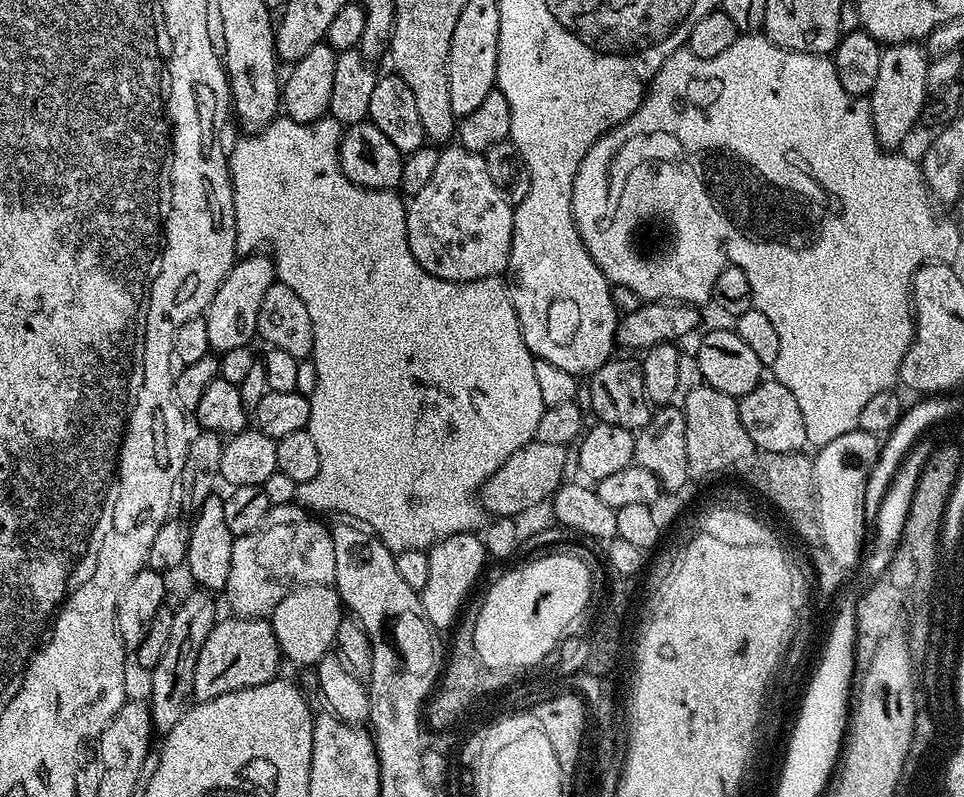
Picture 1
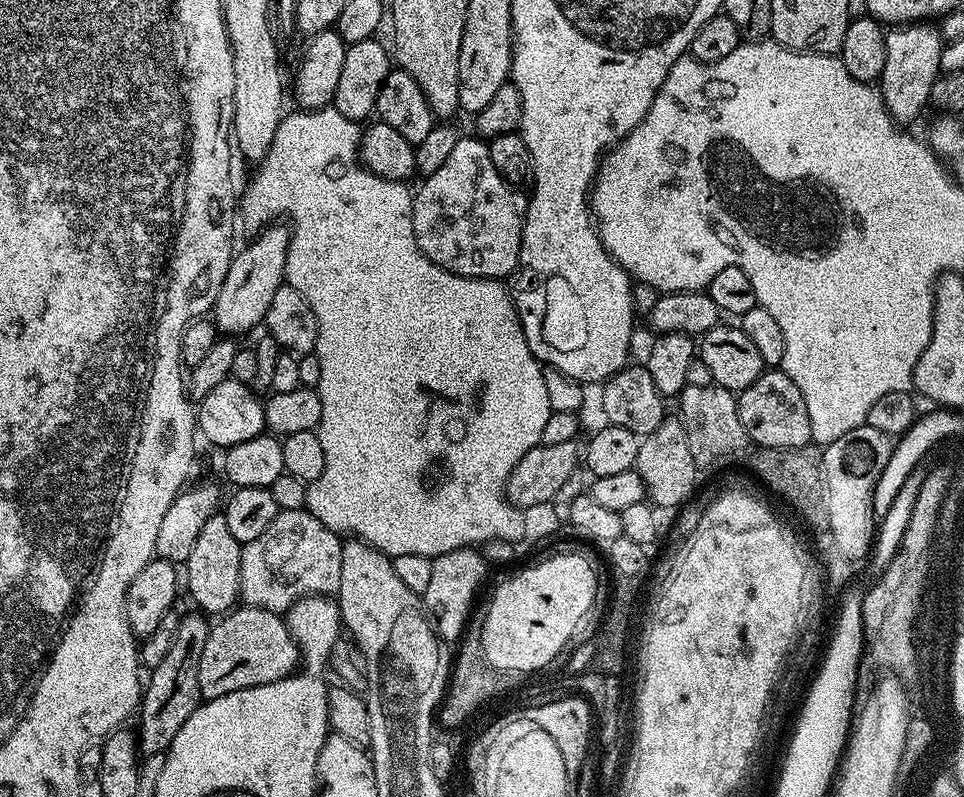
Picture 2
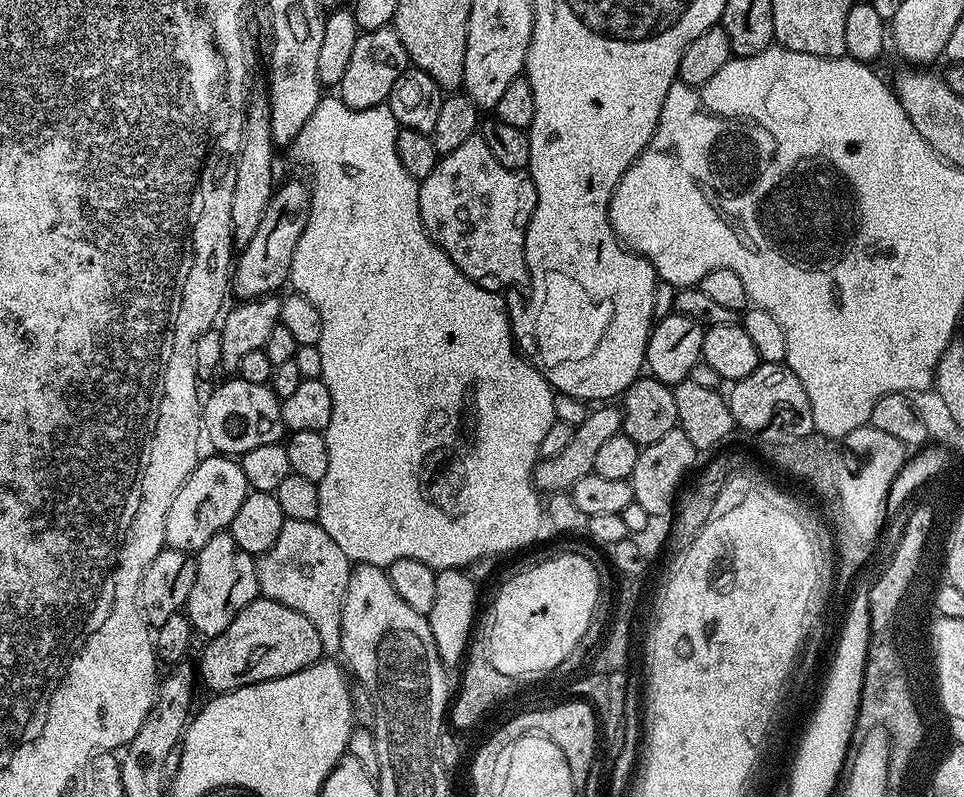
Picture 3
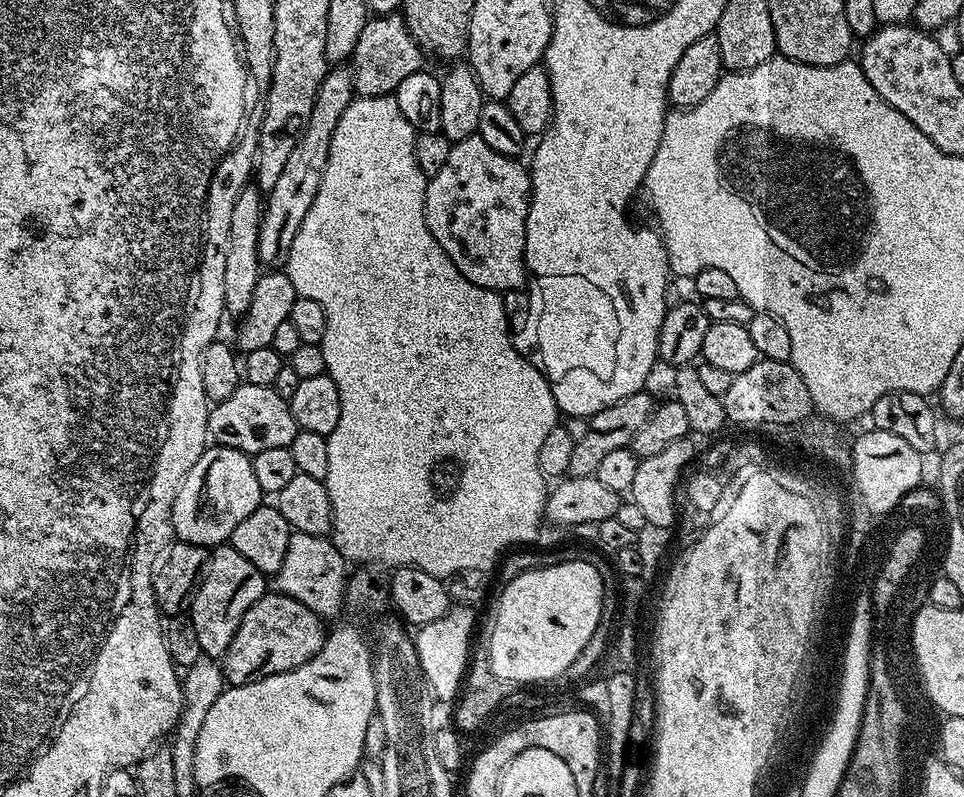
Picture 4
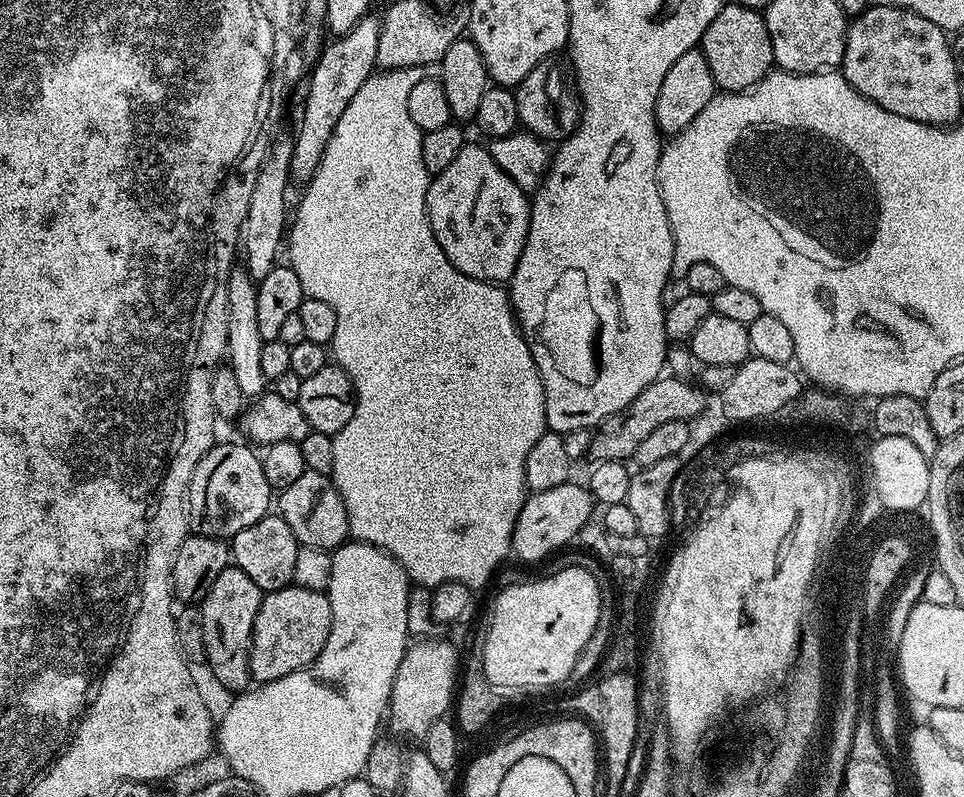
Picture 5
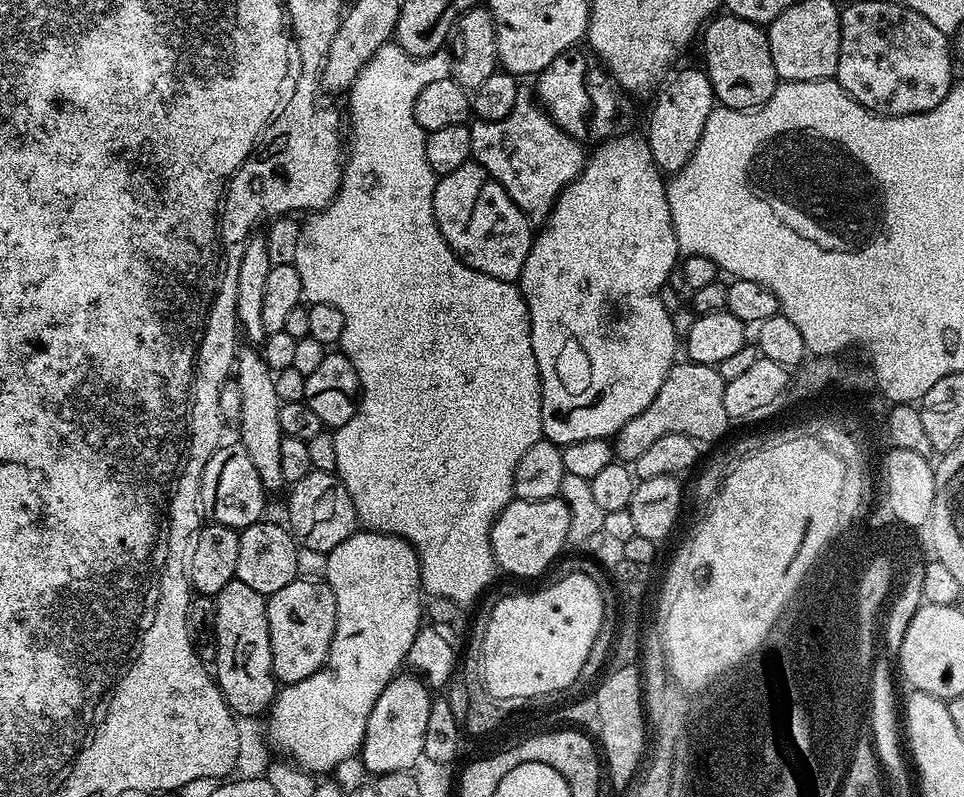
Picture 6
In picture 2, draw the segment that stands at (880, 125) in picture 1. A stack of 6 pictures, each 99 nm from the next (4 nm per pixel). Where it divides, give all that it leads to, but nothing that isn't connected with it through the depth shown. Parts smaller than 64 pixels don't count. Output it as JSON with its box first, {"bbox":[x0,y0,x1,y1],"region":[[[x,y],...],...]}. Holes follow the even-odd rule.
{"bbox":[878,22,946,124],"region":[[[930,22],[899,25],[889,29],[885,36],[886,65],[883,67],[878,86],[884,104],[893,119],[906,124],[906,121],[914,119],[924,104],[927,105],[931,99],[933,82],[941,73],[940,59],[946,41],[939,29]]]}

